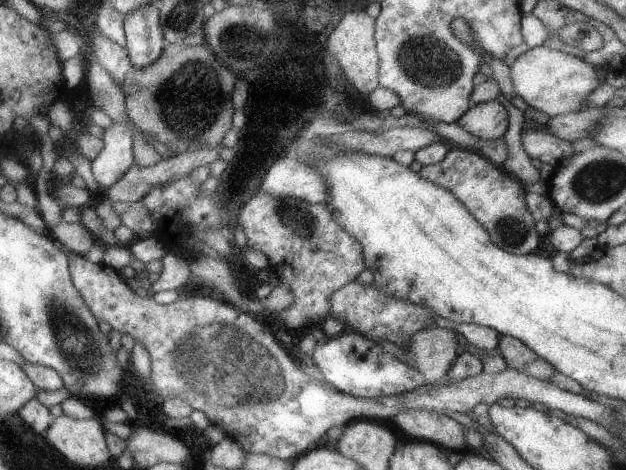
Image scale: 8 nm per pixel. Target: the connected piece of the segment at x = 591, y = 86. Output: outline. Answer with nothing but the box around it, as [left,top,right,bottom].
[509,45,602,118]

